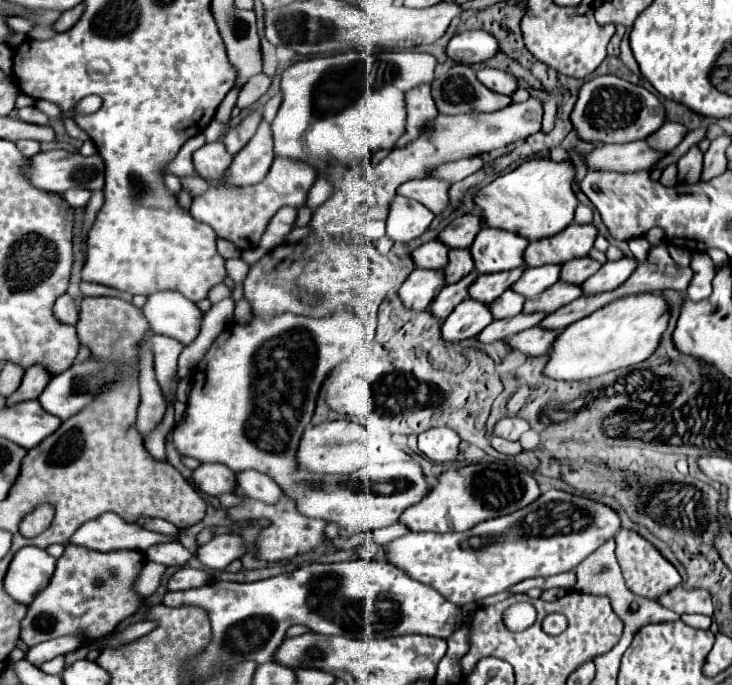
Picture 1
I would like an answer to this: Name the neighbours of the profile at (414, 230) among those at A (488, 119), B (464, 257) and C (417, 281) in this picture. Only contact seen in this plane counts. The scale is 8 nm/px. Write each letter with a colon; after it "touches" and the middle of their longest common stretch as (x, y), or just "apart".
A: touches (391, 202)
B: apart
C: apart

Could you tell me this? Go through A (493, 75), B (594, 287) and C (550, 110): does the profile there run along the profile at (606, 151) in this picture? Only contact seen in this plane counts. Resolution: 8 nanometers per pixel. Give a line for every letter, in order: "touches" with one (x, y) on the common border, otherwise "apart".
A: apart
B: apart
C: apart

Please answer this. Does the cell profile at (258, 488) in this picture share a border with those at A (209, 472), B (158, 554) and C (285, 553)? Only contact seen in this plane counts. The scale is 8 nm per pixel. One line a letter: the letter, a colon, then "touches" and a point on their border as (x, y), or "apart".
A: touches (236, 481)
B: apart
C: touches (263, 501)

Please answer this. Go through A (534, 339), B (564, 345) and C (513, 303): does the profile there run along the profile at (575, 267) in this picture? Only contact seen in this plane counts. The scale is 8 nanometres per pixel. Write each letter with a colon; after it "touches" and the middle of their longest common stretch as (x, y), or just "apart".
A: apart
B: apart
C: apart

